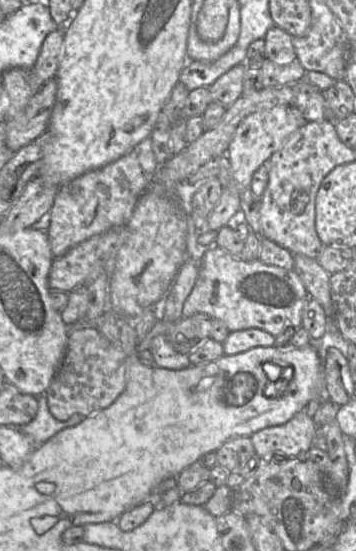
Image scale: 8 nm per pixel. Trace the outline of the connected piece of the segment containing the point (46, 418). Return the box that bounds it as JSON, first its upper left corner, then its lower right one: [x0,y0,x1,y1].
[20,394,84,447]

